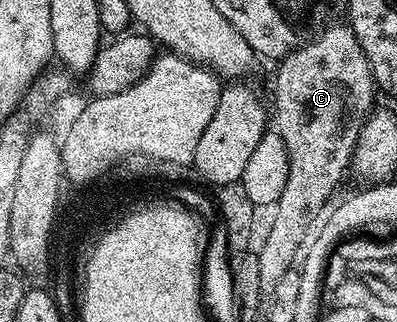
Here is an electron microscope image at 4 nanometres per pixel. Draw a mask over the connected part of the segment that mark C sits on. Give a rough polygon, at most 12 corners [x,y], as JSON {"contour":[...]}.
{"contour":[[351,26],[279,60],[290,173],[258,247],[262,300],[293,270],[378,96]]}

